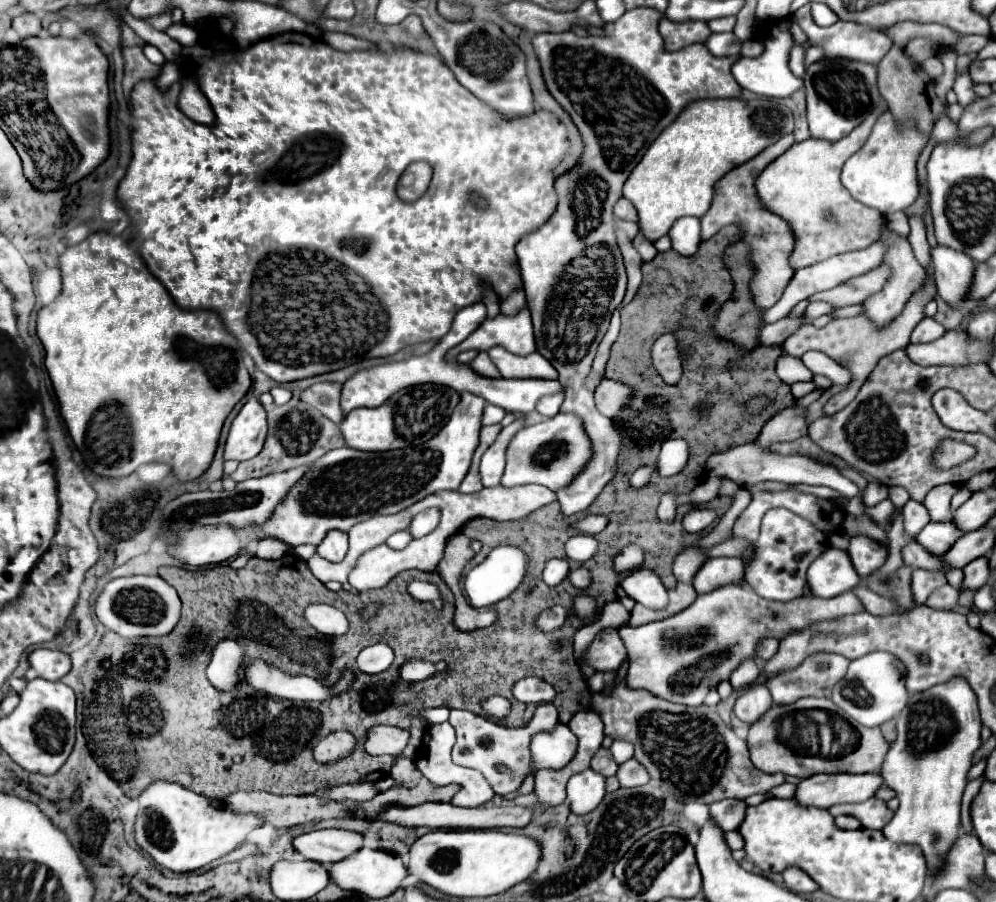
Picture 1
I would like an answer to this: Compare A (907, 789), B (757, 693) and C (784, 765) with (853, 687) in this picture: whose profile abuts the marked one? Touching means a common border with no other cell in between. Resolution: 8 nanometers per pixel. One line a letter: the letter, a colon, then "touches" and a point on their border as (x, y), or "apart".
A: touches (904, 706)
B: apart
C: touches (864, 725)

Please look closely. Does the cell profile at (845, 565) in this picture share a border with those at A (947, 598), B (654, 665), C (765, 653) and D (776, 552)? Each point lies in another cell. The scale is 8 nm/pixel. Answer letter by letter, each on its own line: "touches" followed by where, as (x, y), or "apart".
A: apart
B: touches (831, 597)
C: apart
D: touches (812, 562)

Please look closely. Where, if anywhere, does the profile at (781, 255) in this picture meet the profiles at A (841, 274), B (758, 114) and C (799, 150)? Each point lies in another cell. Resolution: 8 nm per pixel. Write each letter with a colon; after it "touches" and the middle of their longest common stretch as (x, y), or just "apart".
A: touches (781, 295)
B: touches (740, 165)
C: touches (773, 211)

